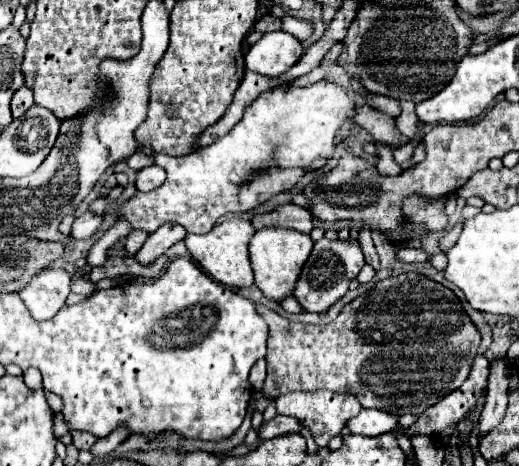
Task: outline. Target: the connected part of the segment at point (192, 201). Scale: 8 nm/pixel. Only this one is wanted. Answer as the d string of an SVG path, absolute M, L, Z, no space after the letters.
M316 82L306 88L283 86L260 94L244 112L242 120L214 144L174 158L154 154L158 166L166 170L166 182L148 192L136 192L124 202L116 216L128 220L132 230L156 232L162 224L180 224L186 232L206 234L224 214L248 212L280 192L288 192L312 170L324 168L334 154L334 140L350 136L352 116L356 112L352 94L334 82Z

